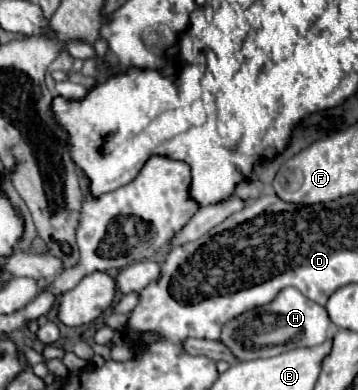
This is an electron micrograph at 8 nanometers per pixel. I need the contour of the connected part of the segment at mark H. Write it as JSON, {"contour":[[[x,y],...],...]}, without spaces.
{"contour":[[[286,287],[278,293],[278,297],[272,303],[260,309],[252,309],[240,315],[236,321],[226,323],[220,341],[228,345],[240,361],[250,361],[260,357],[274,357],[290,349],[318,347],[326,341],[328,333],[330,333],[330,317],[326,313],[326,307],[310,301],[298,289]]]}

